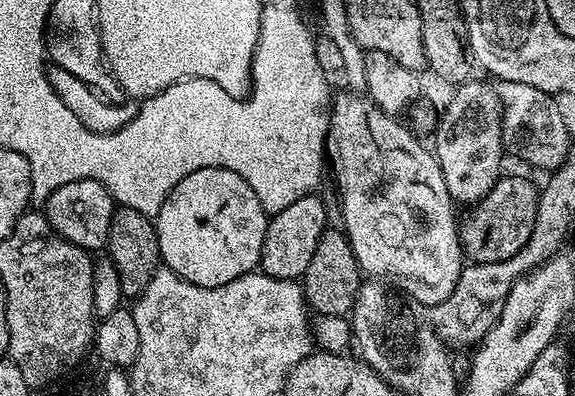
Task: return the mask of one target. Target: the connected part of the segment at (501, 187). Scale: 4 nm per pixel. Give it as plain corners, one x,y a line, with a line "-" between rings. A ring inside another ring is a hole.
499,175
498,181
488,190
486,197
469,209
466,217
461,217
458,226
458,241
467,261
476,264
491,264
512,258
532,238
532,230
536,226
536,210
538,206
539,185
525,180
522,176

